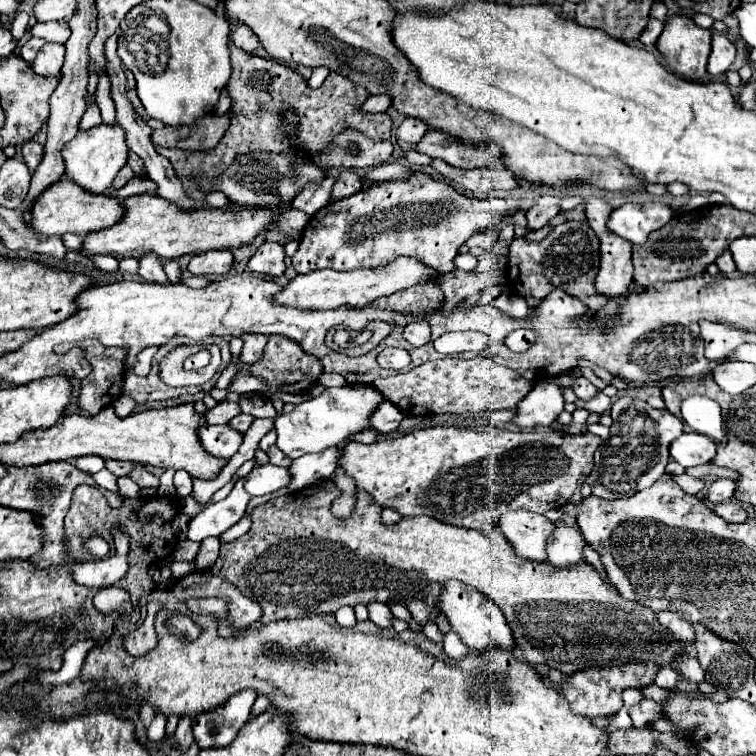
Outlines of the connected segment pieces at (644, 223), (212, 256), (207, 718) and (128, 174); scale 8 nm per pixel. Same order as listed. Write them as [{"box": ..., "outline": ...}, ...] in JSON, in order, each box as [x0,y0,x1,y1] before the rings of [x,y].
[{"box":[607,201,673,243],"outline":[[[661,201],[647,203],[625,203],[615,209],[609,217],[607,227],[619,235],[629,239],[631,243],[647,241],[649,233],[661,229],[673,217],[673,209]]]},{"box":[187,251,233,279],"outline":[[[205,251],[205,253],[193,255],[187,269],[193,275],[219,279],[219,277],[225,277],[229,273],[231,265],[233,265],[233,253],[231,251]]]},{"box":[193,691,257,749],"outline":[[[255,691],[235,693],[229,701],[211,709],[211,713],[199,713],[193,721],[193,735],[201,749],[219,749],[229,745],[239,729],[247,723],[251,707],[257,699]]]},{"box":[112,165,135,191],"outline":[[[125,165],[113,180],[112,188],[115,189],[115,191],[117,191],[117,189],[121,189],[121,187],[123,187],[129,179],[133,179],[133,177],[135,177],[135,173],[131,171],[131,167],[129,167],[129,165]]]}]

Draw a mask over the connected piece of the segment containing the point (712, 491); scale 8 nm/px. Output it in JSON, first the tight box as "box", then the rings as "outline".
{"box":[705,479,735,503],"outline":[[[717,479],[709,485],[705,499],[711,503],[725,503],[735,493],[735,481],[733,479]]]}

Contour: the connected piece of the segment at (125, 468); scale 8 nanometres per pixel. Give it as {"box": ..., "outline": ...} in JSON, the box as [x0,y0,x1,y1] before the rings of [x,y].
{"box":[107,461,135,477],"outline":[[[107,461],[107,469],[115,475],[115,477],[121,477],[121,475],[129,475],[129,471],[133,469],[135,463],[131,461]]]}

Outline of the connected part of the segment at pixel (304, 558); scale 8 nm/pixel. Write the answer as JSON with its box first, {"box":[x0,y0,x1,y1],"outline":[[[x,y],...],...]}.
{"box":[211,479,685,671],"outline":[[[331,479],[321,481],[311,491],[279,496],[253,510],[249,533],[235,541],[221,543],[221,553],[211,567],[211,573],[231,581],[245,597],[263,607],[263,617],[253,627],[279,619],[299,619],[311,613],[335,613],[343,605],[355,607],[357,603],[367,605],[369,601],[399,601],[411,611],[417,623],[431,623],[431,615],[437,615],[435,599],[441,593],[441,581],[457,579],[465,585],[475,585],[499,605],[507,625],[515,631],[515,645],[521,651],[527,649],[527,645],[547,649],[547,655],[553,655],[555,659],[555,667],[563,665],[579,671],[585,669],[581,665],[591,665],[591,659],[599,659],[599,667],[625,663],[655,663],[659,667],[671,667],[675,659],[685,653],[685,645],[675,641],[675,637],[657,623],[657,615],[651,609],[619,597],[617,589],[611,583],[605,583],[597,569],[585,561],[563,569],[549,561],[529,561],[515,555],[511,543],[499,529],[483,533],[477,529],[445,525],[427,515],[403,517],[395,525],[385,525],[381,521],[383,507],[375,505],[373,497],[363,493],[363,489],[355,491],[357,503],[351,517],[339,519],[331,515],[331,505],[337,497],[339,487]]]}

